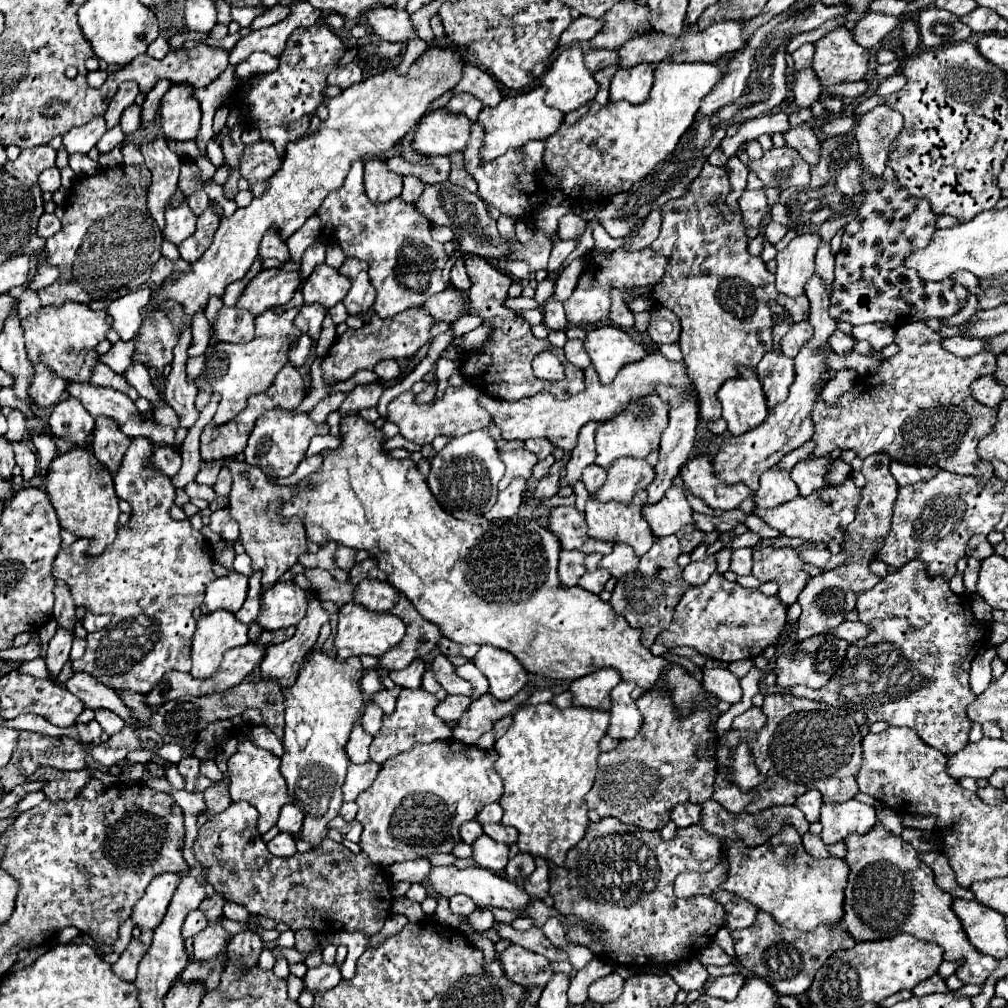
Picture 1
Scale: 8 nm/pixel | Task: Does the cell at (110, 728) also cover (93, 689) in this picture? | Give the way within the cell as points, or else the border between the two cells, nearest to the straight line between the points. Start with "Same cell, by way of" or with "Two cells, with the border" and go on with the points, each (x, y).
Two cells, with the border (94, 710), (96, 710), (97, 708), (110, 709), (110, 711), (116, 713), (116, 715), (118, 715), (118, 717), (121, 717), (125, 722)

